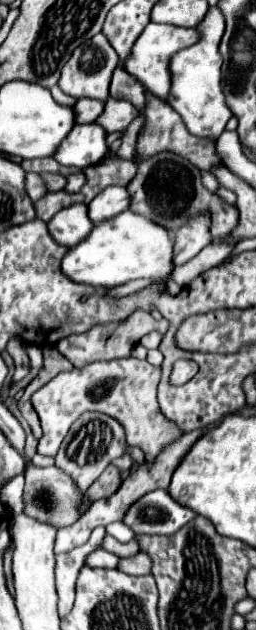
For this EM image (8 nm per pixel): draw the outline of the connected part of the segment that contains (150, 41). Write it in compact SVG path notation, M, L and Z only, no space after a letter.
M148 23L146 29L140 33L138 41L134 43L134 49L130 51L130 57L126 57L126 61L122 63L122 67L136 81L140 81L150 93L154 93L156 97L166 99L166 95L170 91L170 71L168 71L168 63L170 63L172 53L176 53L180 49L186 49L188 45L194 45L196 41L198 41L198 31L194 31L194 29Z

